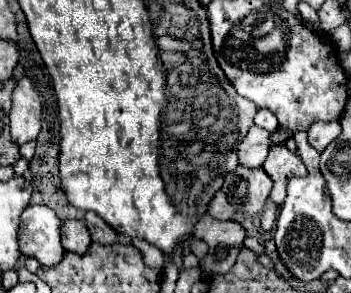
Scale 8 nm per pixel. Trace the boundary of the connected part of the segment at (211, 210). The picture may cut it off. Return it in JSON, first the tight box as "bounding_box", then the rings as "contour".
{"bounding_box":[208,192,236,220],"contour":[[[216,192],[208,204],[208,216],[218,218],[218,220],[230,220],[234,212],[236,212],[236,206],[228,202],[228,196],[224,192]]]}

